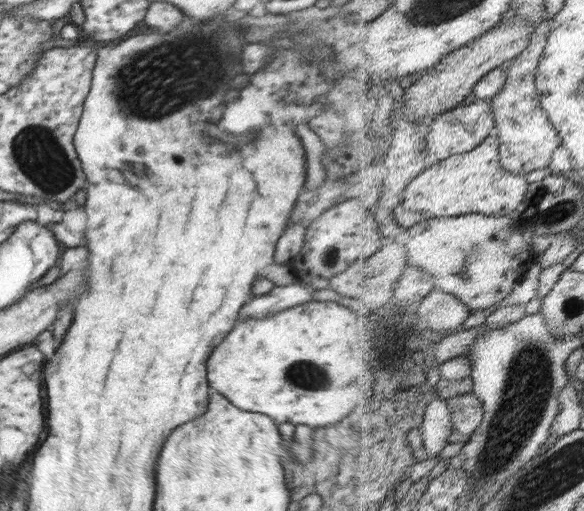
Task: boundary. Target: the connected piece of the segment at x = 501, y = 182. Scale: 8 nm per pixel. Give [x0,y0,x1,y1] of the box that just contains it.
[395,132,530,231]

